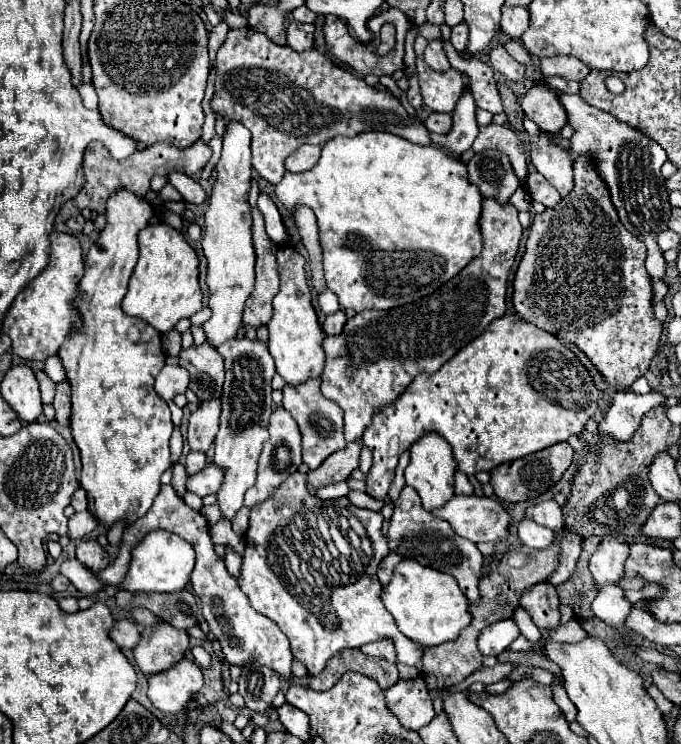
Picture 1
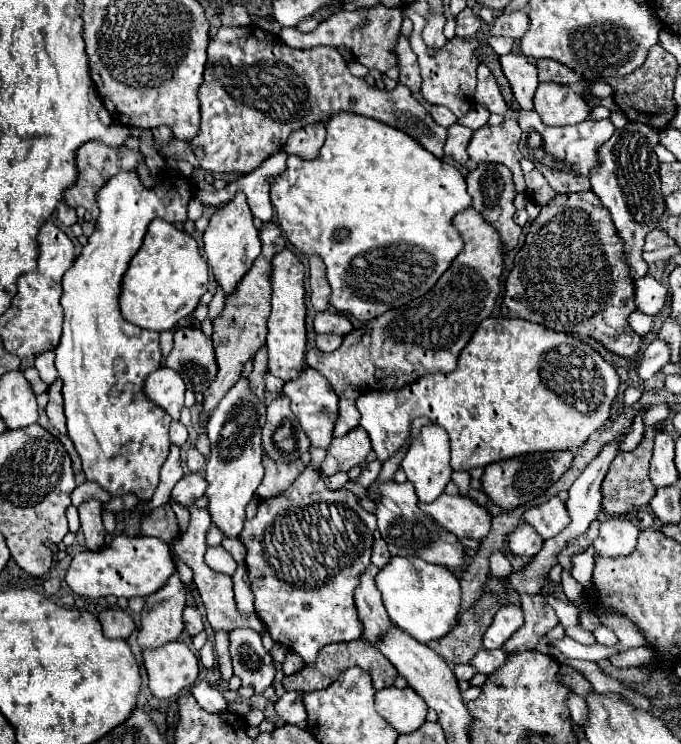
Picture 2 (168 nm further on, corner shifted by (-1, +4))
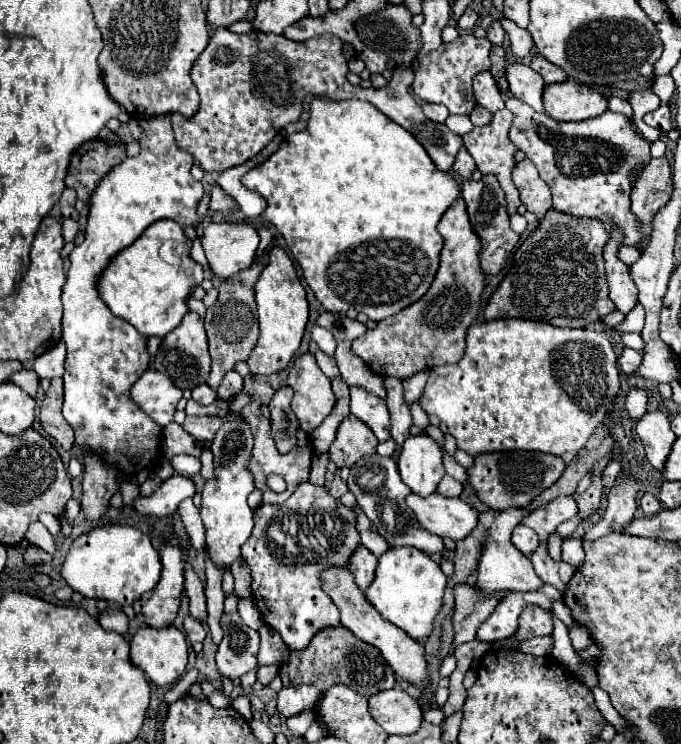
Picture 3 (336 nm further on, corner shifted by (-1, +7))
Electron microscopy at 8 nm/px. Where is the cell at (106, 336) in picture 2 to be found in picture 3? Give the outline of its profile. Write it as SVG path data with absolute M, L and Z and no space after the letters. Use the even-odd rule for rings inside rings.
M154 116L148 120L140 120L144 134L140 138L140 154L136 158L126 158L102 182L98 190L94 190L88 224L86 224L86 238L78 244L70 254L70 268L66 274L66 284L62 288L62 304L64 304L64 318L62 318L62 340L66 342L66 362L63 375L64 402L62 414L66 422L74 428L78 448L90 448L94 454L100 454L106 464L122 470L124 474L134 474L140 470L150 470L156 466L160 458L160 440L162 440L162 426L158 426L150 416L146 416L130 398L132 384L148 370L150 354L148 354L148 338L142 336L128 320L116 318L110 308L104 304L98 292L98 282L106 266L112 258L128 248L152 222L170 218L176 220L182 228L196 226L202 222L198 216L198 202L204 194L202 184L190 174L192 158L190 154L176 150L174 132L170 126L170 116Z

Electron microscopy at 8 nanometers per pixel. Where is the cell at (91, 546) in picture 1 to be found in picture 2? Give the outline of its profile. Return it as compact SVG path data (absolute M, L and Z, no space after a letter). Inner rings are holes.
M88 499L82 505L78 505L80 513L80 525L86 537L86 547L88 549L100 549L104 545L104 523L102 523L102 501Z

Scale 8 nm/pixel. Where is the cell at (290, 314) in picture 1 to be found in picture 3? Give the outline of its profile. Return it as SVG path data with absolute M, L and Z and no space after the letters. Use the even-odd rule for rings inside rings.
M274 246L270 252L270 262L262 270L256 286L256 302L258 302L258 318L260 318L260 338L256 348L248 358L248 366L256 376L272 376L288 366L296 350L300 348L304 328L308 322L308 300L306 290L300 284L292 258L284 252L284 248Z

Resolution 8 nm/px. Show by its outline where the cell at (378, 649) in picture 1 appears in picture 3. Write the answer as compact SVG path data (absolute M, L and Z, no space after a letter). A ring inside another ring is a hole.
M360 546L356 550L356 554L352 554L350 558L350 572L354 574L356 586L366 592L370 588L370 584L374 582L374 570L376 570L378 558L374 554L370 554L370 550L366 550L364 546Z

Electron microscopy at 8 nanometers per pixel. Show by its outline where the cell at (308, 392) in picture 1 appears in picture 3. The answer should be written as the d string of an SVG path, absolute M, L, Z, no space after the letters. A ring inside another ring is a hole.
M302 354L292 364L286 386L294 390L292 412L296 414L302 430L312 434L336 404L330 378L318 368L314 354Z

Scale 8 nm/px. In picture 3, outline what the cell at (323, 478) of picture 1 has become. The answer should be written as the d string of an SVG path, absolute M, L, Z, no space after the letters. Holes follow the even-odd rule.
M348 416L336 434L336 440L332 442L328 454L330 460L342 468L342 466L354 466L360 458L370 456L376 452L378 440L374 438L372 430L358 418Z

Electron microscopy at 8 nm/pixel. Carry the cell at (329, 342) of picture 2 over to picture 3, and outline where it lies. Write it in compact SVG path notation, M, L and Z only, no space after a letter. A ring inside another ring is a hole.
M318 350L314 356L316 356L316 362L318 362L320 370L322 370L328 378L334 378L334 376L338 376L338 374L340 374L340 372L338 372L338 366L336 366L336 360L334 360L334 356L328 356L328 354L324 354L322 350Z

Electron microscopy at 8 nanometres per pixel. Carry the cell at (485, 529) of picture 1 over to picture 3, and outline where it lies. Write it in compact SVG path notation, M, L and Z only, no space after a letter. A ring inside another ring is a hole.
M438 492L426 498L410 494L406 504L414 510L420 526L442 538L462 540L478 524L478 512L460 498L446 498Z

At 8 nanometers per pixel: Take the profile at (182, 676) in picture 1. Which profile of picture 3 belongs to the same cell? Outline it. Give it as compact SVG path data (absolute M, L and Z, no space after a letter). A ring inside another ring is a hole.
M140 628L132 640L130 640L130 658L132 662L144 670L144 674L148 674L148 680L154 682L156 686L170 686L174 682L180 680L180 676L186 672L186 664L188 664L188 642L184 638L184 634L174 628L162 628L162 630L150 630Z

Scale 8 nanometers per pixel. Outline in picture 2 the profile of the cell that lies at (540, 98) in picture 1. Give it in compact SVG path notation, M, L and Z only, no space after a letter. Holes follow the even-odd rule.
M540 83L534 95L534 109L546 125L576 125L590 117L590 105L574 87L558 83Z

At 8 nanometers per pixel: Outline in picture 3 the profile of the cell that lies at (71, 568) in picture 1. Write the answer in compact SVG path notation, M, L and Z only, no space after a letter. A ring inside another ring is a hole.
M112 524L96 526L74 540L62 566L62 578L84 598L104 598L126 606L158 584L160 570L160 552L152 546L150 536L132 526Z

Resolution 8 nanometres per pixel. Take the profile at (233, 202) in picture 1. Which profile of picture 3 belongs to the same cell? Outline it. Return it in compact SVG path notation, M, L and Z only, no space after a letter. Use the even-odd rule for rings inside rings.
M214 222L202 232L202 246L214 274L236 274L254 262L260 236L248 222Z

